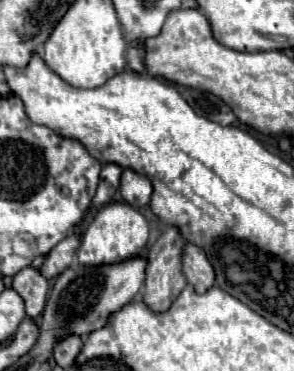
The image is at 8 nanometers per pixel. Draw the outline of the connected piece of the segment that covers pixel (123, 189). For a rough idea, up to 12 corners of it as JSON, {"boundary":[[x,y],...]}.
{"boundary":[[132,169],[120,177],[120,193],[128,205],[150,201],[152,183]]}

